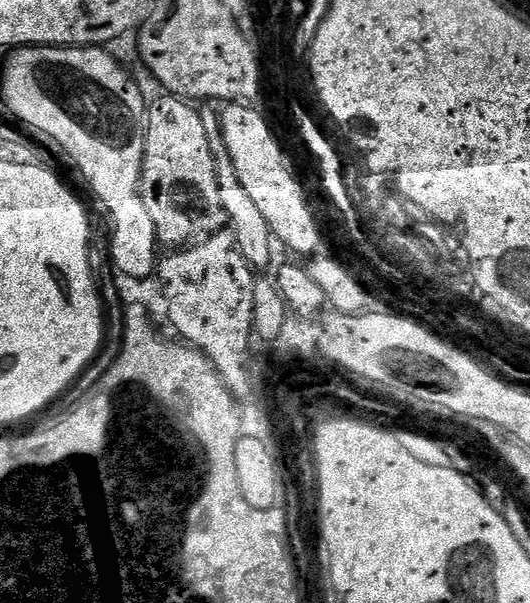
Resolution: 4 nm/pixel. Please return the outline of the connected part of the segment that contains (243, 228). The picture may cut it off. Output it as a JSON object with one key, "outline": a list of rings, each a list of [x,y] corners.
{"outline":[[[215,111],[201,112],[203,126],[207,129],[207,142],[211,146],[211,154],[215,158],[215,178],[219,178],[219,198],[223,202],[225,219],[231,229],[231,235],[237,241],[237,245],[243,250],[245,261],[255,270],[265,268],[273,260],[273,244],[275,237],[267,218],[259,211],[259,205],[247,194],[243,182],[239,182],[239,174],[235,170],[235,162],[227,150],[227,142],[221,136],[221,121]]]}

